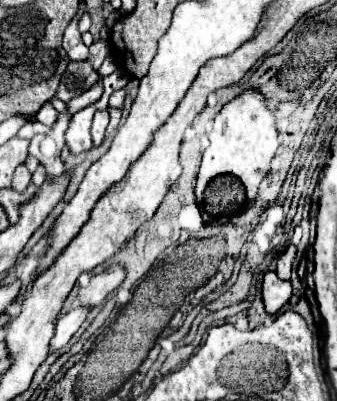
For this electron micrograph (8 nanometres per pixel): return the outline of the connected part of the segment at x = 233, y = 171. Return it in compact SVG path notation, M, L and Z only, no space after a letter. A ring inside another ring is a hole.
M248 89L228 101L214 119L214 127L208 135L210 145L202 155L198 177L228 177L228 187L236 189L236 181L244 183L244 197L250 201L258 193L260 181L270 171L270 161L280 145L280 133L276 129L276 117L268 109L268 99L258 89ZM216 171L228 171L228 175L216 175Z

